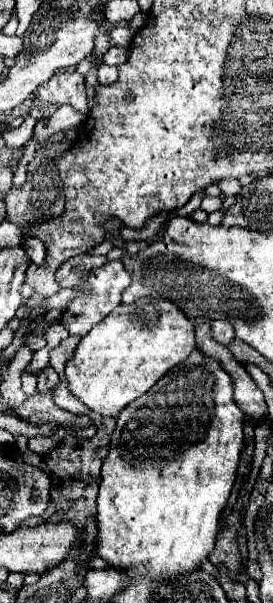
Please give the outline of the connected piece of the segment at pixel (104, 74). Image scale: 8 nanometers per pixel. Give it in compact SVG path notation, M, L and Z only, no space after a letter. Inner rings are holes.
M104 63L98 67L98 83L114 83L116 77L118 77L116 67L110 67Z

